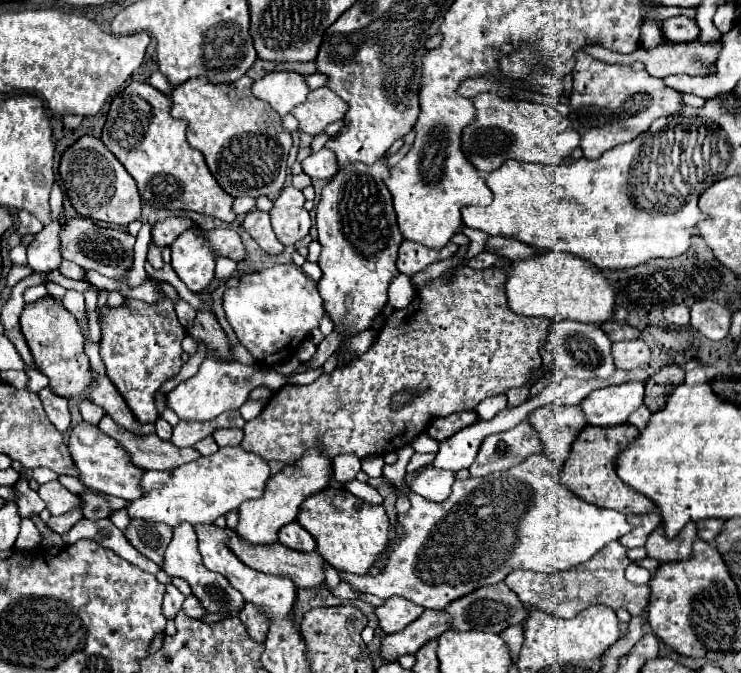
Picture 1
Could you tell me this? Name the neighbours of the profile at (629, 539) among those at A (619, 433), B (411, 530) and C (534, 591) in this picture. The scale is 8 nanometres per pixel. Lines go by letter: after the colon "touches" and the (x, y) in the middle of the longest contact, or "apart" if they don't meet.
A: touches (641, 513)
B: touches (630, 528)
C: touches (622, 544)

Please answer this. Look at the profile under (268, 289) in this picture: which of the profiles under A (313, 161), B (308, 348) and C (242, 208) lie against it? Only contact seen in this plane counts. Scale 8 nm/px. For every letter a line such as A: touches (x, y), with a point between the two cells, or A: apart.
A: apart
B: touches (299, 345)
C: apart

